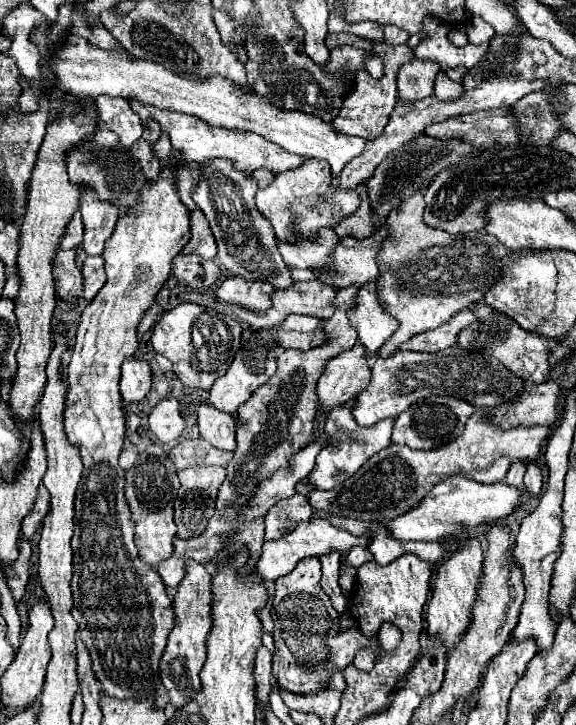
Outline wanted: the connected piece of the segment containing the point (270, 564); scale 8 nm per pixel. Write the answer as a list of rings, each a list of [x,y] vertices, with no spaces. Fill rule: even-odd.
[[[311,519],[309,523],[301,523],[293,533],[287,533],[285,537],[277,539],[277,541],[265,541],[263,543],[263,553],[261,553],[261,561],[257,561],[257,573],[261,577],[265,577],[267,581],[275,581],[287,573],[293,571],[293,567],[303,559],[303,557],[321,557],[325,553],[331,551],[339,551],[341,553],[341,576],[339,577],[340,587],[351,593],[355,584],[356,569],[351,569],[349,565],[345,565],[345,555],[351,547],[359,545],[359,547],[367,547],[371,541],[371,535],[361,535],[355,537],[345,529],[339,529],[335,525],[331,525],[325,519]]]

